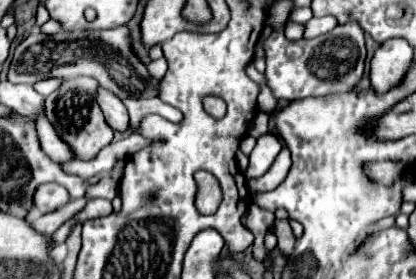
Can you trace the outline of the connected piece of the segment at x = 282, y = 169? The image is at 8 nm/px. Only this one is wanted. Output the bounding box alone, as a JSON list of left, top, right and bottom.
[246,149,290,193]

